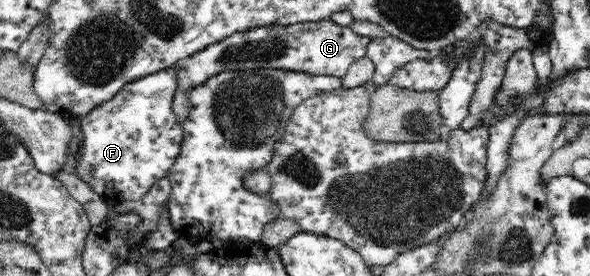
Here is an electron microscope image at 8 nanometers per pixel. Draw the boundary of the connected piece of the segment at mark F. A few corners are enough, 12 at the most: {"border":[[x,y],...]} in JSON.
{"border":[[179,64],[81,119],[76,177],[109,205],[167,177]]}

